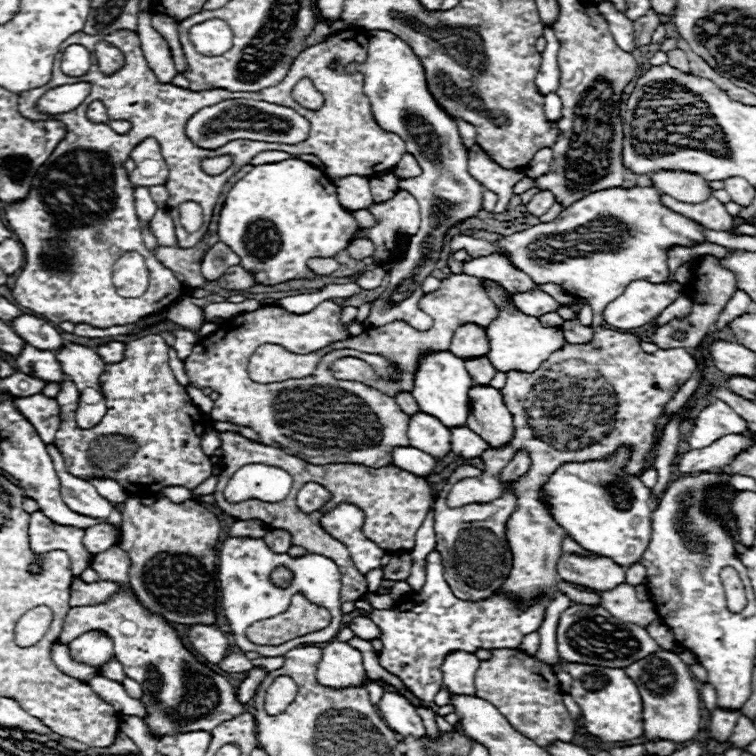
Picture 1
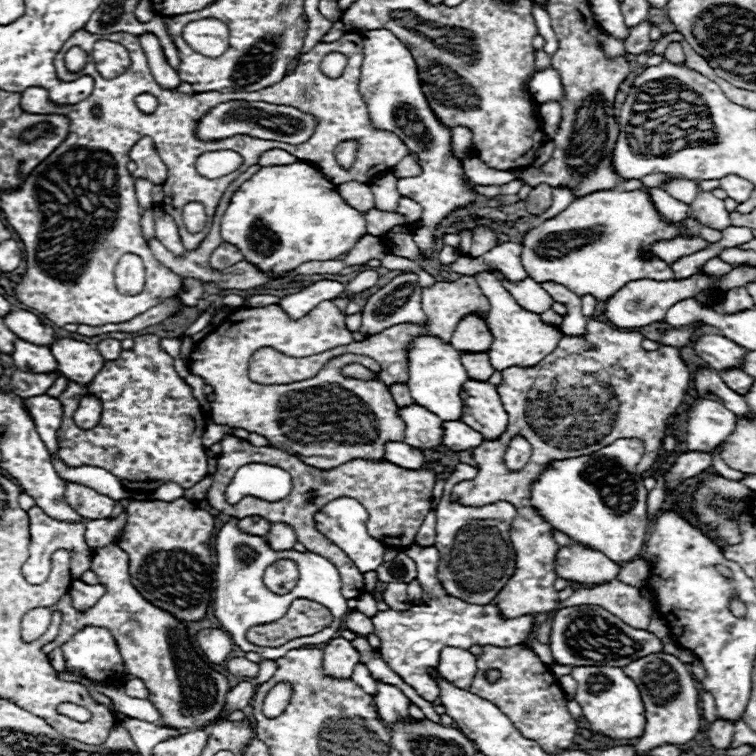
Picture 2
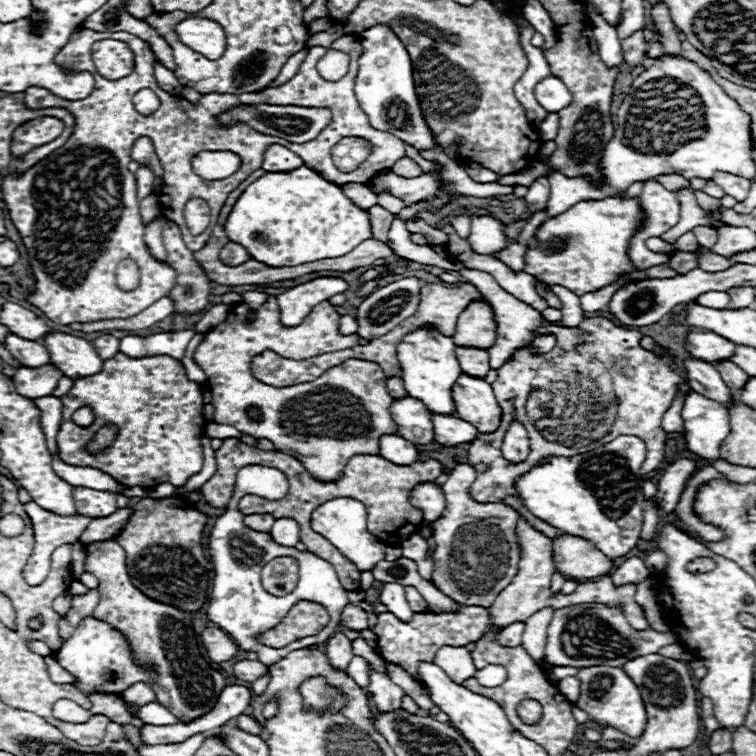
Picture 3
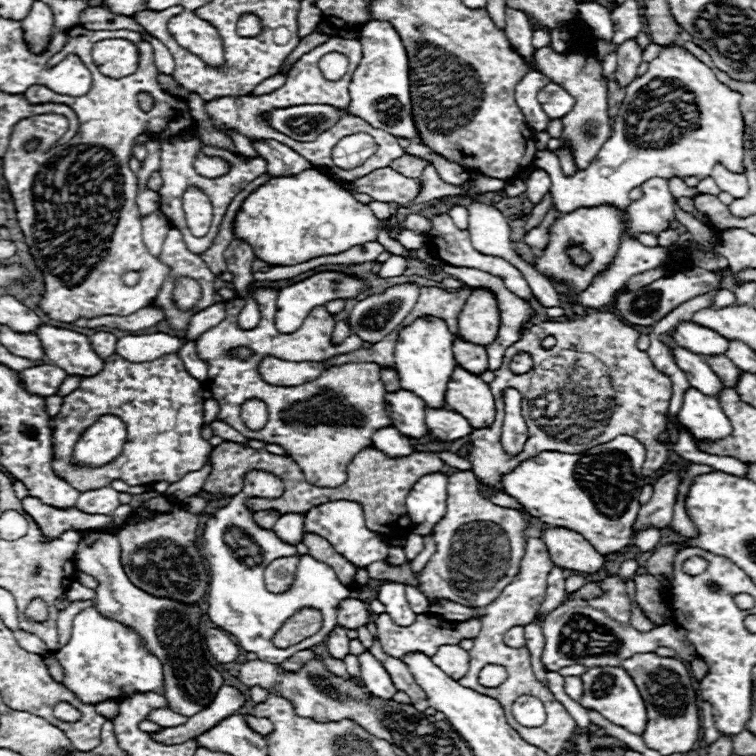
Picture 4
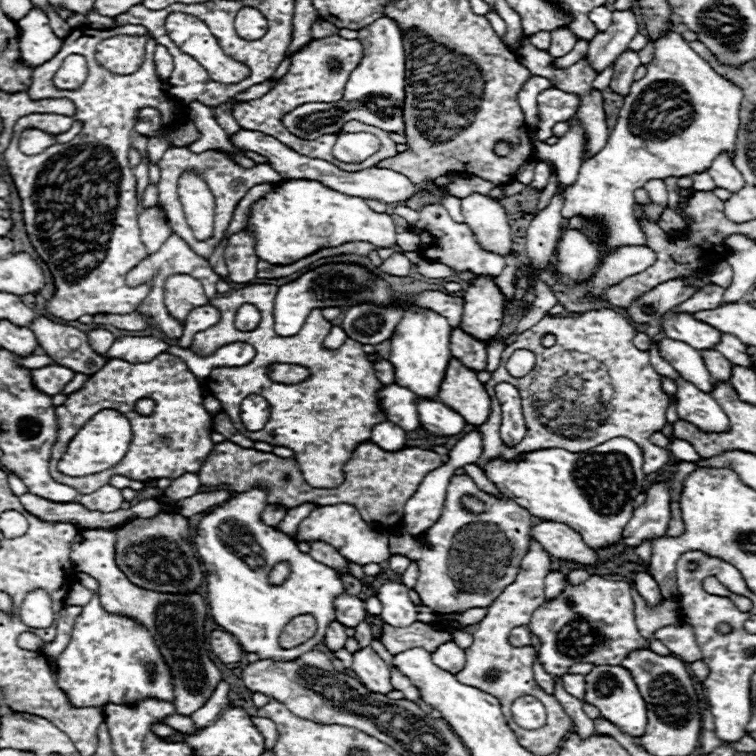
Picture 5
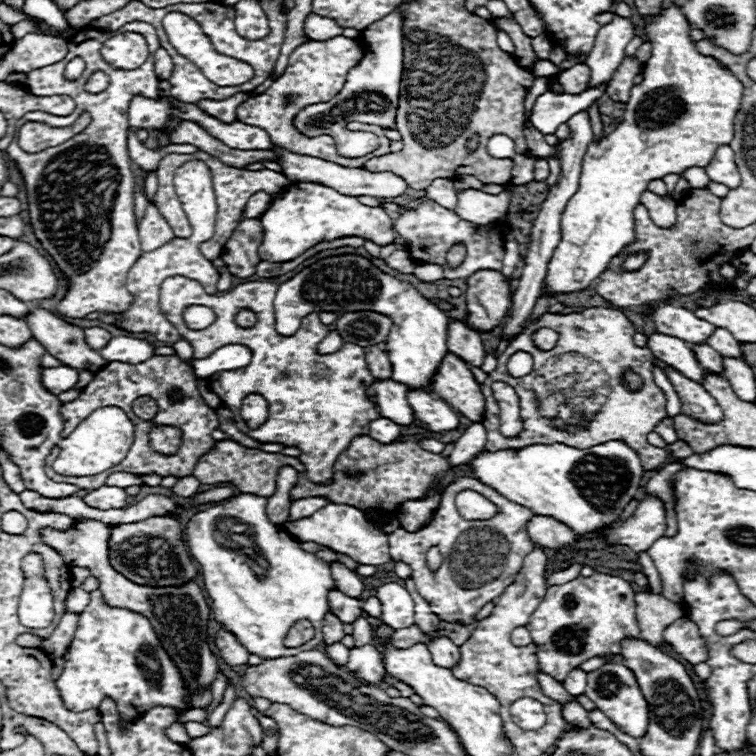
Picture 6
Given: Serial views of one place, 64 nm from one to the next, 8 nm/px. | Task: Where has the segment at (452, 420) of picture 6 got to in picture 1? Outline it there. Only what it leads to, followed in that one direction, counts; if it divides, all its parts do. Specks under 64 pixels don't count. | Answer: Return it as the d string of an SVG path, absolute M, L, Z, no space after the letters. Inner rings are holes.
M466 426L450 428L450 432L452 432L452 452L466 460L480 458L484 448L488 448L488 444Z

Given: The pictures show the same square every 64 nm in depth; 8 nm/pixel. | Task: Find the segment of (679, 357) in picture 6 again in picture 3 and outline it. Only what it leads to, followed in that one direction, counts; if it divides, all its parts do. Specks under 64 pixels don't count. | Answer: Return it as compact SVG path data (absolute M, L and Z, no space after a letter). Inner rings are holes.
M686 360L686 376L694 392L702 392L702 396L722 400L722 404L726 406L734 402L732 390L722 382L720 372L712 364L702 360Z

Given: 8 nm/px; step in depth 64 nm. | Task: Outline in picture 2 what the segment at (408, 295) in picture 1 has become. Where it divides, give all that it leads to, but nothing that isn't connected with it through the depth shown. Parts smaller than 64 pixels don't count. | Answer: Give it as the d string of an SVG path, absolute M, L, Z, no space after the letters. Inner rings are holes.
M368 30L362 34L364 60L360 68L360 94L368 104L370 120L380 130L390 130L400 136L408 150L420 156L422 174L412 180L398 180L400 196L410 196L422 206L422 222L418 234L412 236L424 260L432 260L436 252L436 228L450 212L478 202L472 182L464 178L464 166L452 156L452 130L446 128L432 112L418 78L418 66L410 50L389 30ZM402 272L398 278L394 278L390 284L380 288L376 294L372 294L366 300L364 310L362 310L360 332L364 336L368 336L368 334L380 332L384 328L390 328L394 324L402 324L402 322L412 322L412 324L418 324L418 326L426 326L428 316L420 308L420 296L422 296L422 288L418 284L418 274L416 272Z

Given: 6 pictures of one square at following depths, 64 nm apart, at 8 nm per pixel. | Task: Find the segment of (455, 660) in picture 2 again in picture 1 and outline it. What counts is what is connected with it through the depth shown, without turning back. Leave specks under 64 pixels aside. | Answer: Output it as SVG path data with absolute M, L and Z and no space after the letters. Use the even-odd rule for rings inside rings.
M452 652L446 656L442 664L444 686L454 694L476 696L474 690L474 674L480 666L480 660L468 652Z

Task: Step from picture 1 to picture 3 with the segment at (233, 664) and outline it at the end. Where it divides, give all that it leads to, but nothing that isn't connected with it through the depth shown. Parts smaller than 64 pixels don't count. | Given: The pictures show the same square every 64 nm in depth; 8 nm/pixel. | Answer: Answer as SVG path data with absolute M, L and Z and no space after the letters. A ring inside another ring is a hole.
M238 660L234 664L234 676L240 680L246 680L246 682L258 680L264 672L266 672L266 664L258 662L258 660Z

